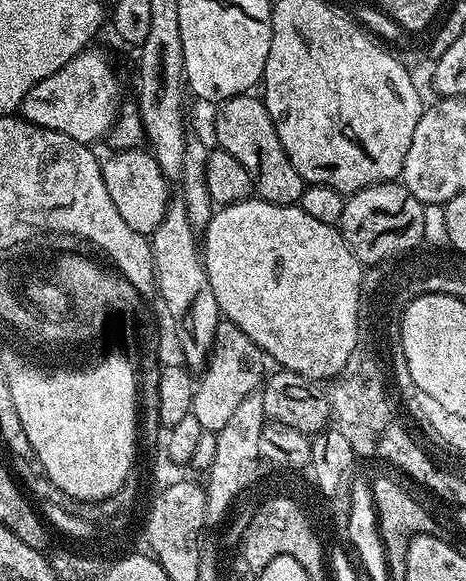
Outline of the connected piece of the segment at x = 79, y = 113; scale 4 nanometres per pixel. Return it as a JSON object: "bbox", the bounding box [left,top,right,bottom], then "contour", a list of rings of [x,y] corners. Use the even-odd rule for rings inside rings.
{"bbox":[19,47,123,146],"contour":[[[94,47],[72,57],[55,75],[47,75],[23,99],[19,113],[25,120],[63,135],[71,135],[79,143],[92,146],[108,134],[113,121],[123,104],[121,81],[113,70],[113,65]]]}

